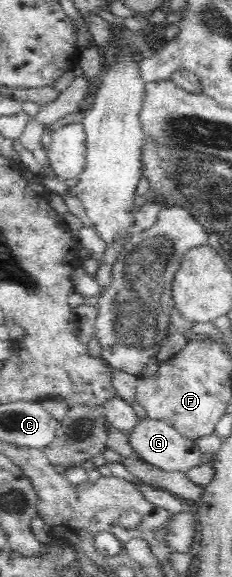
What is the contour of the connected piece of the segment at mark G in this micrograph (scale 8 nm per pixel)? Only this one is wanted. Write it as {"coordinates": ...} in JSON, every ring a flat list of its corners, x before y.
{"coordinates":[[157,418,139,420,127,436,141,460,164,471,187,473,192,467,198,467,203,463,203,452,197,445,197,441,183,437,173,425,164,420]]}

